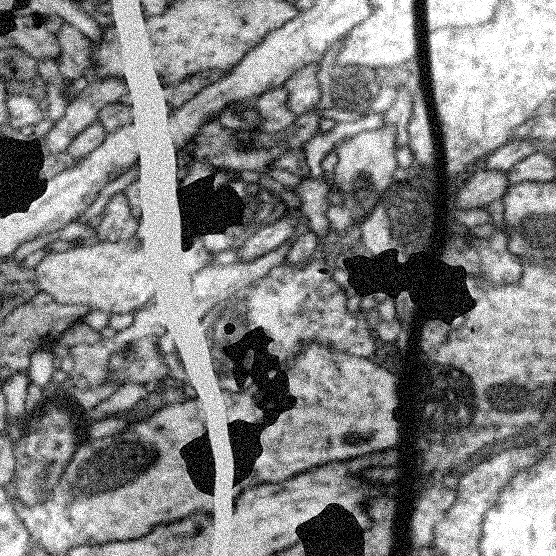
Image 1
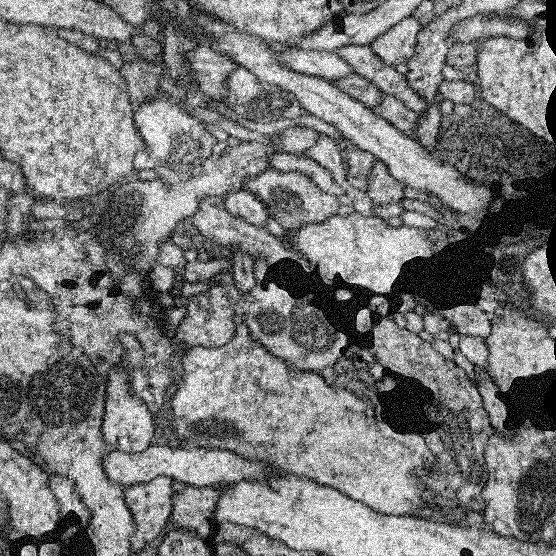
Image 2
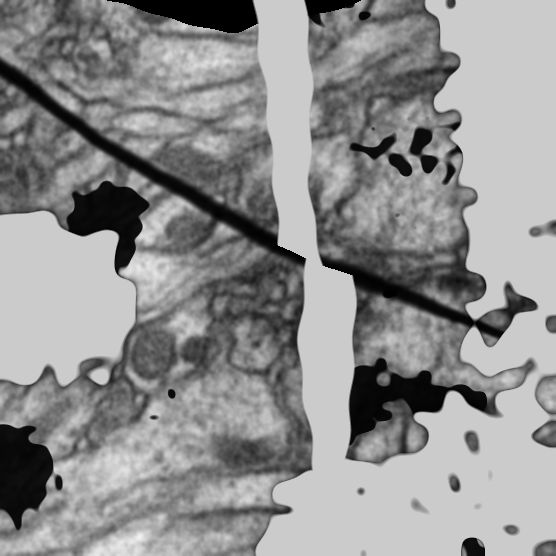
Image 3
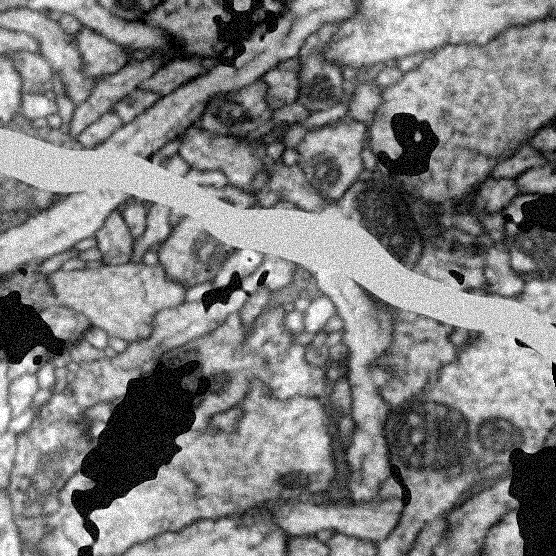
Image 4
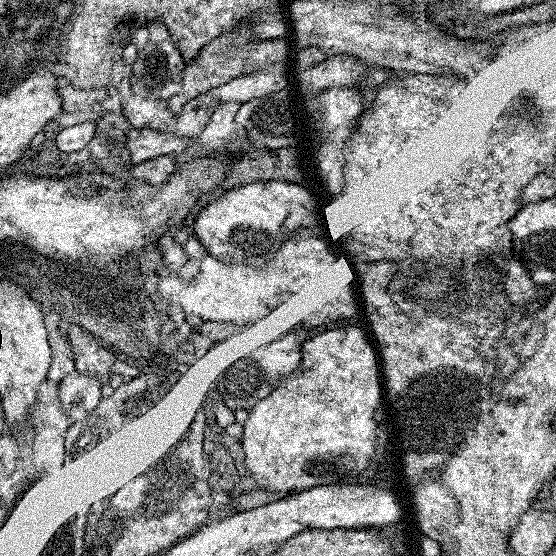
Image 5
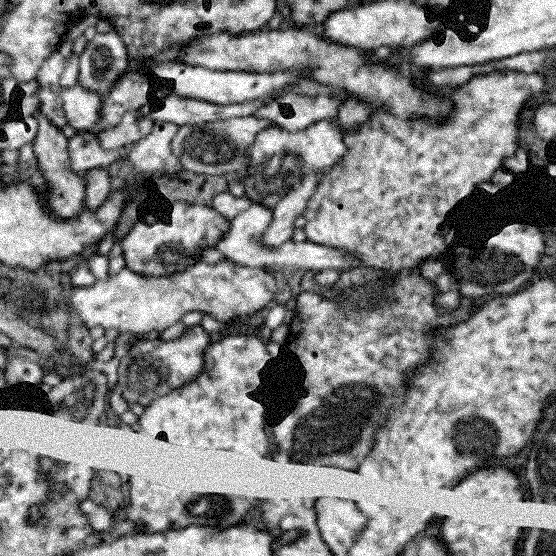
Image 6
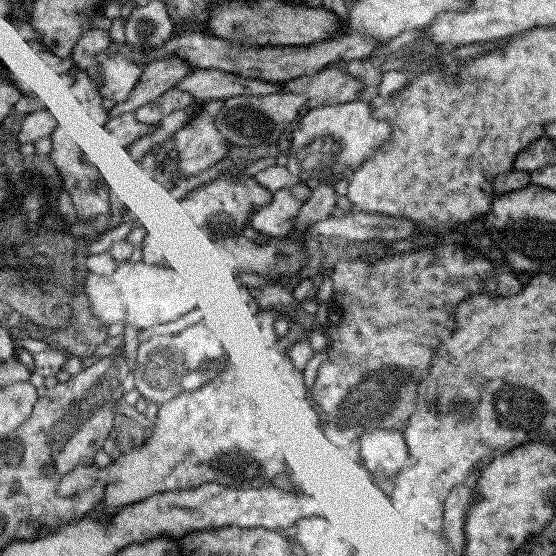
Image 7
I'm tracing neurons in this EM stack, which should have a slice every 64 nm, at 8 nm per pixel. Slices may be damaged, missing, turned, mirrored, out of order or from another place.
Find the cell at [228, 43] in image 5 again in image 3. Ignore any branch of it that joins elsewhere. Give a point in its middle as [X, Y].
[96, 117]

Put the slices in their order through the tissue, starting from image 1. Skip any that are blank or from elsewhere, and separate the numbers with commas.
1, 4, 2, 3, 7, 6, 5

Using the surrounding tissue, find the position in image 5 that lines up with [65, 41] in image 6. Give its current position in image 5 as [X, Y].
[118, 46]

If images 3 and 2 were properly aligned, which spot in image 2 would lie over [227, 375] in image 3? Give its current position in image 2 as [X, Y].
[237, 349]

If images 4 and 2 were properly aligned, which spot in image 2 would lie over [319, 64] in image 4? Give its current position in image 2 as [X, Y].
[184, 52]

